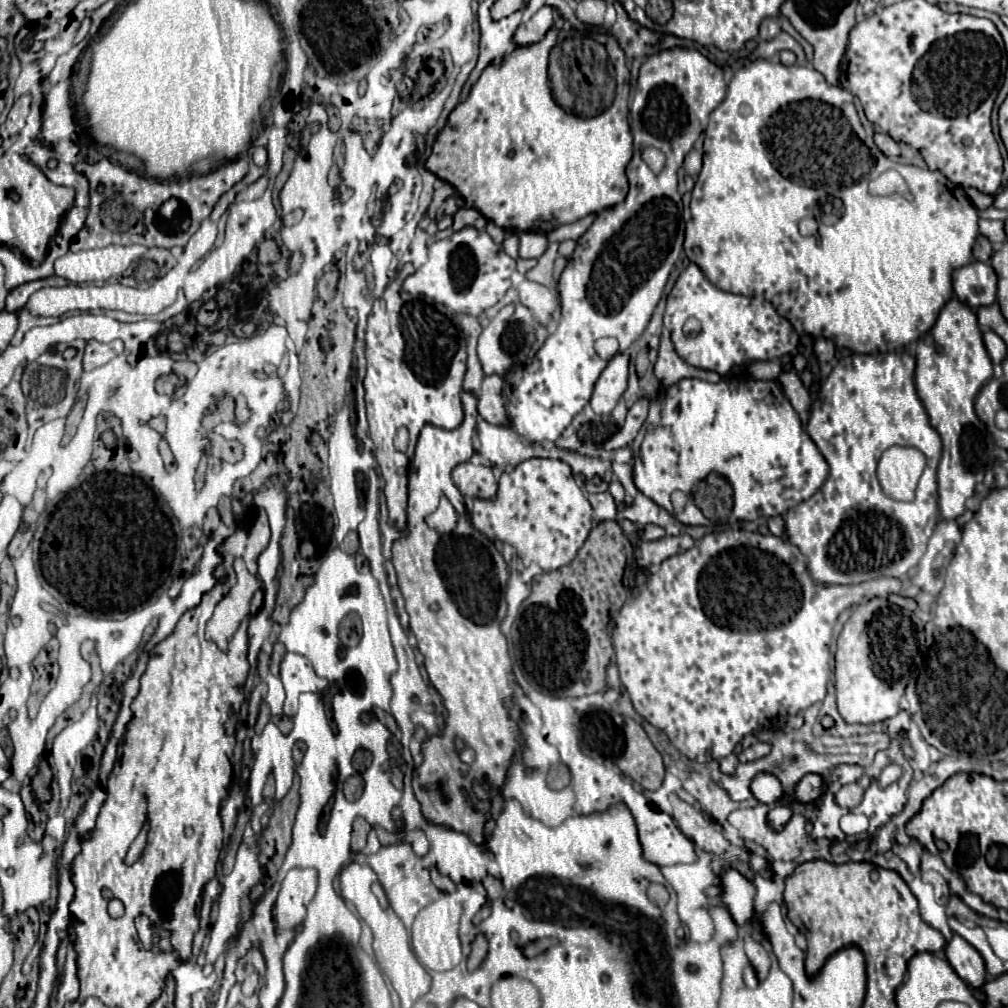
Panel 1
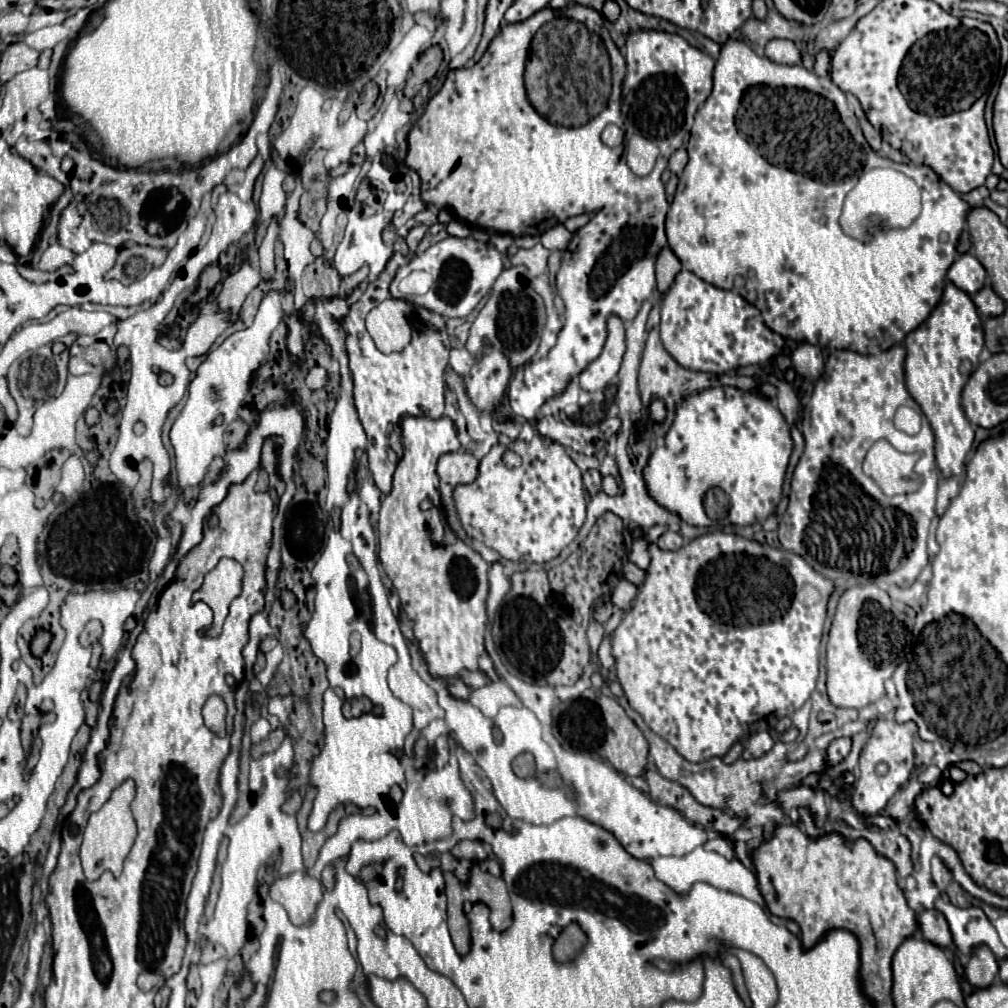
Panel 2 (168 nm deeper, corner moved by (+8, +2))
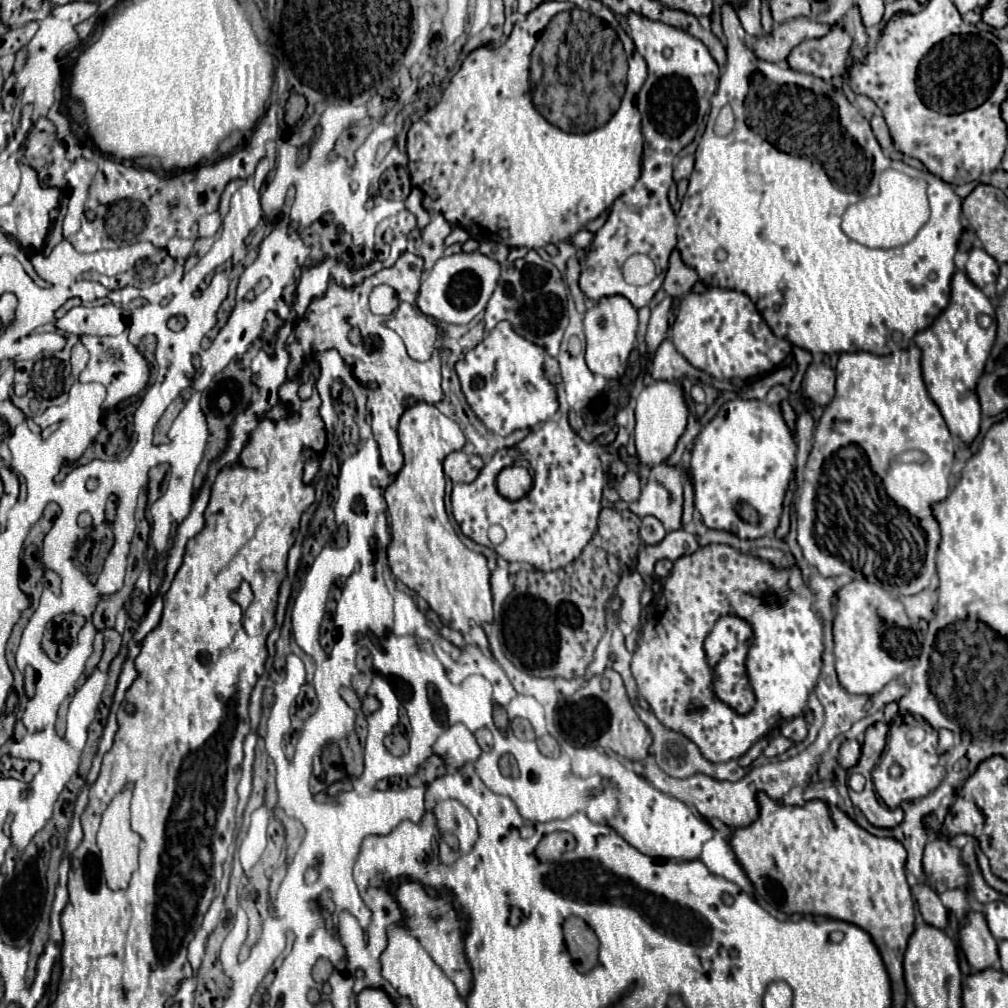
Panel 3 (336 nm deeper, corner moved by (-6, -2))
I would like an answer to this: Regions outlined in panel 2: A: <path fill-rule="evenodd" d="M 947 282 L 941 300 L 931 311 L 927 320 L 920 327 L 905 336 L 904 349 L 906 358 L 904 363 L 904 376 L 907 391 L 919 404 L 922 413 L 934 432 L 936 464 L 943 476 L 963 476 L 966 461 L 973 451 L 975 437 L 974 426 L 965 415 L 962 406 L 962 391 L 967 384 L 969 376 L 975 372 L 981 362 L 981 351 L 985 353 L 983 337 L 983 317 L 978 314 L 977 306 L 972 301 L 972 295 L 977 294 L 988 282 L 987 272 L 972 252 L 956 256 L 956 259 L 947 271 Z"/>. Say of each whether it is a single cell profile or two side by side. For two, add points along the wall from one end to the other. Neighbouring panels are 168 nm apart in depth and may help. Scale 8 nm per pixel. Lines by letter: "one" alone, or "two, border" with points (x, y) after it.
A: two, border (947, 281), (952, 282), (971, 296)

